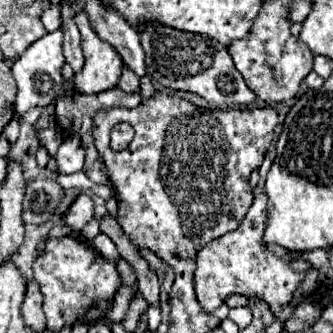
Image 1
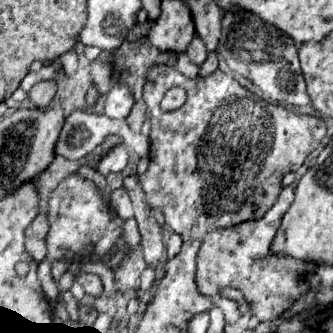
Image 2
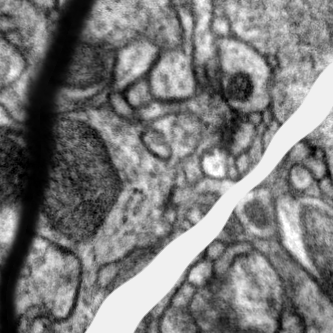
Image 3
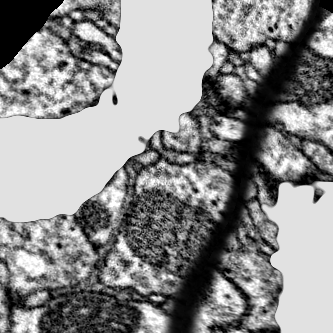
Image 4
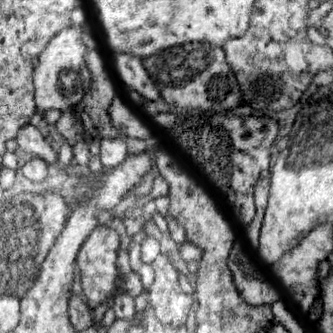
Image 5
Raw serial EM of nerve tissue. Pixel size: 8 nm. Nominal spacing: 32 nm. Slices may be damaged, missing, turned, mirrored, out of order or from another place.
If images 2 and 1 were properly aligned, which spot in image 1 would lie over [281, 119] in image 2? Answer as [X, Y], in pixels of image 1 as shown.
[230, 121]

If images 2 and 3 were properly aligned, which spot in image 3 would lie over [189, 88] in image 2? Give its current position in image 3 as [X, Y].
[140, 129]

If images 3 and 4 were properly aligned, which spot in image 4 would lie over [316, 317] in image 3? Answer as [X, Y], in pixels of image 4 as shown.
[318, 123]

